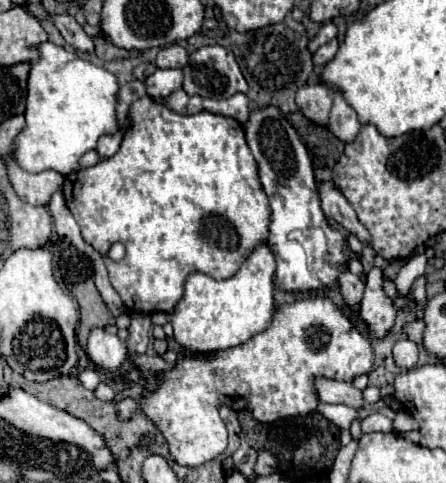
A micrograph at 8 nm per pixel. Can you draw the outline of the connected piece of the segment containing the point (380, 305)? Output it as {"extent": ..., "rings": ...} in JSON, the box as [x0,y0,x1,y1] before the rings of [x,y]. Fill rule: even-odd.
{"extent":[360,268,396,338],"rings":[[[372,268],[366,274],[366,288],[360,300],[360,318],[370,326],[374,338],[382,338],[392,326],[396,318],[396,308],[392,300],[388,300],[386,292],[382,290],[382,272]]]}

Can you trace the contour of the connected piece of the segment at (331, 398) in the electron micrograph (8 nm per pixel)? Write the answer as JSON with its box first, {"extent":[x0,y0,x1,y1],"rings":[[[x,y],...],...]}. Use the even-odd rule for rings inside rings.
{"extent":[312,378,364,408],"rings":[[[314,378],[312,382],[316,396],[322,402],[330,402],[330,404],[346,404],[352,408],[362,408],[364,400],[362,400],[362,392],[358,388],[354,388],[350,382],[340,382],[340,380],[330,380],[330,378]]]}

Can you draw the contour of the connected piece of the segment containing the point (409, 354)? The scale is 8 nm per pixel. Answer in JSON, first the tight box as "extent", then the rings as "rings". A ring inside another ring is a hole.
{"extent":[394,338,418,370],"rings":[[[404,338],[404,340],[398,340],[394,344],[394,362],[402,368],[402,370],[408,370],[408,368],[414,368],[416,362],[418,362],[418,346]]]}

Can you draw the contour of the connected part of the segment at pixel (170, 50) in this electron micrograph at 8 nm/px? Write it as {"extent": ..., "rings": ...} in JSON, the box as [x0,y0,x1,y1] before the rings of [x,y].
{"extent":[156,44,190,68],"rings":[[[172,44],[168,48],[162,48],[158,52],[158,58],[156,58],[156,66],[158,68],[184,68],[188,64],[190,56],[188,52],[178,46],[178,44]]]}

